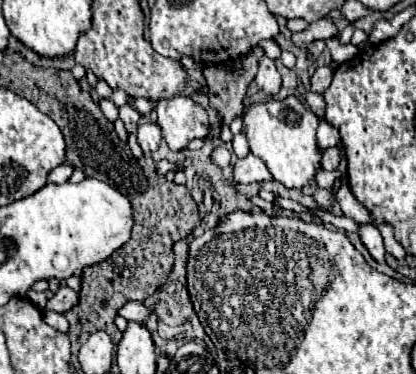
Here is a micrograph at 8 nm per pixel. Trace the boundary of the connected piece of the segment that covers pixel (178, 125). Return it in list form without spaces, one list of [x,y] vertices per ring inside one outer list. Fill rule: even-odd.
[[[189,96],[161,100],[155,112],[157,126],[161,128],[163,138],[173,152],[185,150],[191,140],[207,138],[209,134],[207,110]]]

